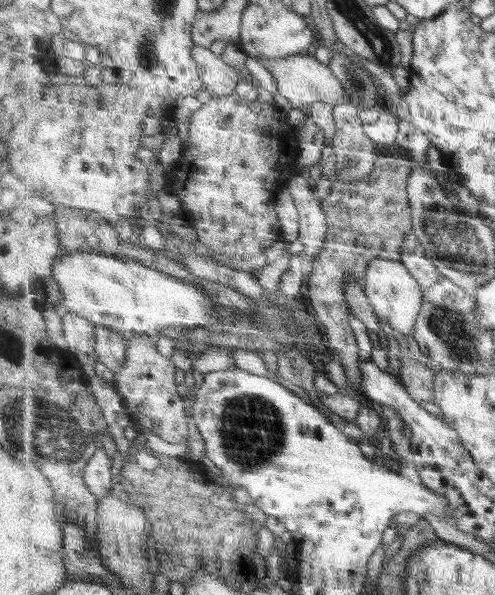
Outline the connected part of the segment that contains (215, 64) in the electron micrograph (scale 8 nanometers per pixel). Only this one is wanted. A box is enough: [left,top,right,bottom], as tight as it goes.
[192,46,243,96]

